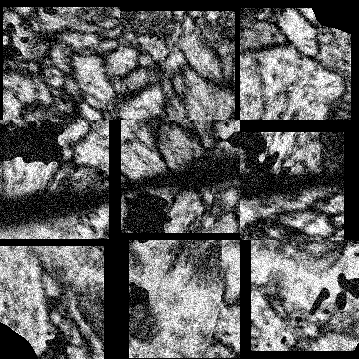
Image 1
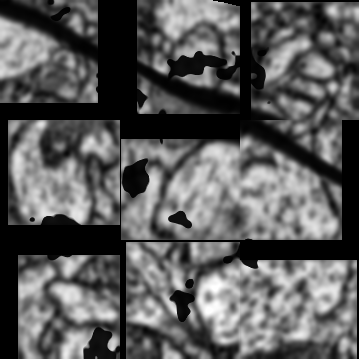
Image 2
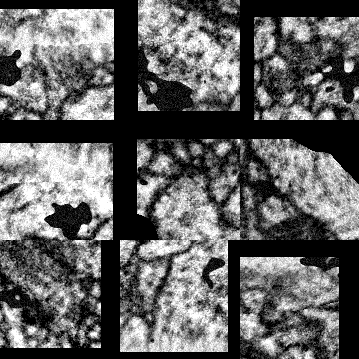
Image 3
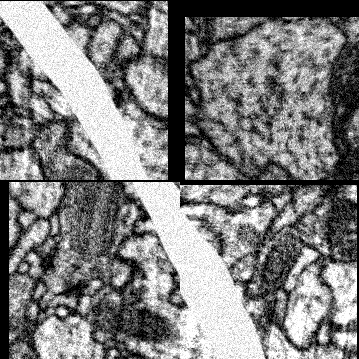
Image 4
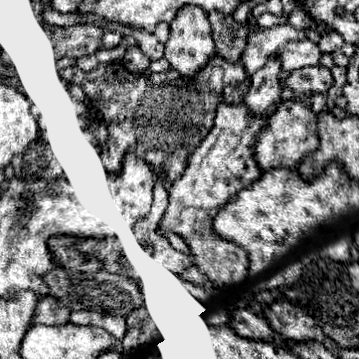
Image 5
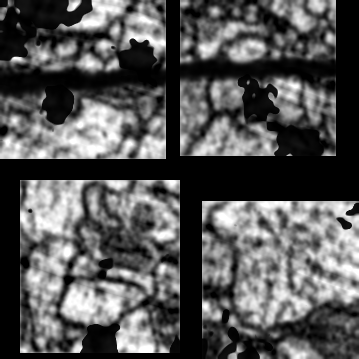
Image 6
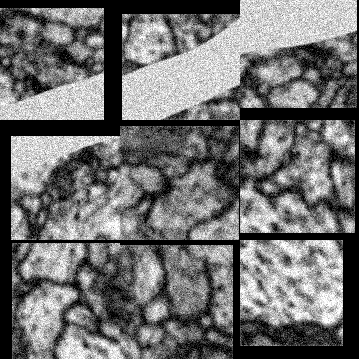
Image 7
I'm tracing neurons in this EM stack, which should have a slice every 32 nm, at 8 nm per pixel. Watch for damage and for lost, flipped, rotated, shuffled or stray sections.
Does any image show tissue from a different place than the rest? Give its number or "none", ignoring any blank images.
none

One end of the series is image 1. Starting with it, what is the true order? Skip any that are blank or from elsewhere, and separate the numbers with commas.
1, 2, 3, 4, 5, 6, 7

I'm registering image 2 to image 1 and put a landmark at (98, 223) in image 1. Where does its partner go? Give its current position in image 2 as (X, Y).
(129, 157)

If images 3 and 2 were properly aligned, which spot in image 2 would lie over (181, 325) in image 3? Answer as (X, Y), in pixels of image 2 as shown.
(285, 170)

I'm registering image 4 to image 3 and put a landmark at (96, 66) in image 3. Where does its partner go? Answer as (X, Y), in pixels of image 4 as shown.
(282, 286)

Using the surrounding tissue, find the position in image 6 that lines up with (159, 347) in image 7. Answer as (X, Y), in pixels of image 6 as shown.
(174, 286)

